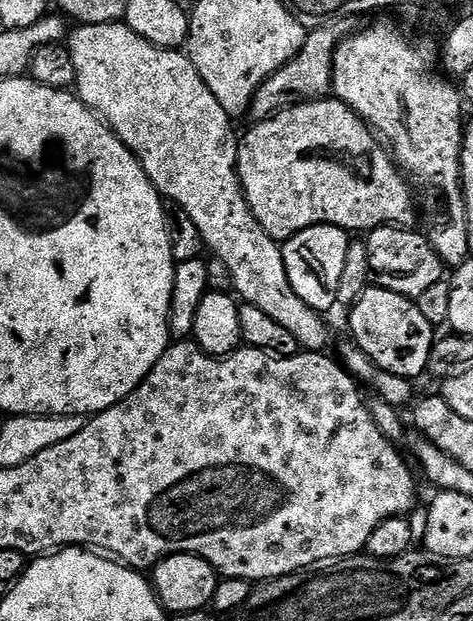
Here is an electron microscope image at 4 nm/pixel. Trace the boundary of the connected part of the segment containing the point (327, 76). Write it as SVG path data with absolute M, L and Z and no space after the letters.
M334 19L310 28L305 34L305 42L299 52L286 65L279 67L275 75L268 77L255 91L251 106L254 122L266 121L279 111L304 101L320 101L330 96L333 88L333 60L335 51L346 37L354 32L354 22L349 19Z

